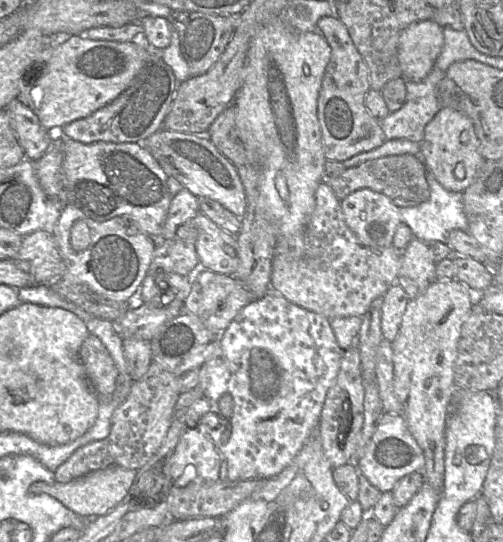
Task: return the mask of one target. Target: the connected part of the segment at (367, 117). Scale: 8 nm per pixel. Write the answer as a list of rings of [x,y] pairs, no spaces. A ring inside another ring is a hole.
[[[323,16],[317,22],[320,33],[331,47],[318,97],[318,120],[327,160],[343,162],[361,152],[381,146],[387,139],[380,124],[365,106],[365,95],[371,88],[370,71],[355,47],[343,22],[336,16]]]

